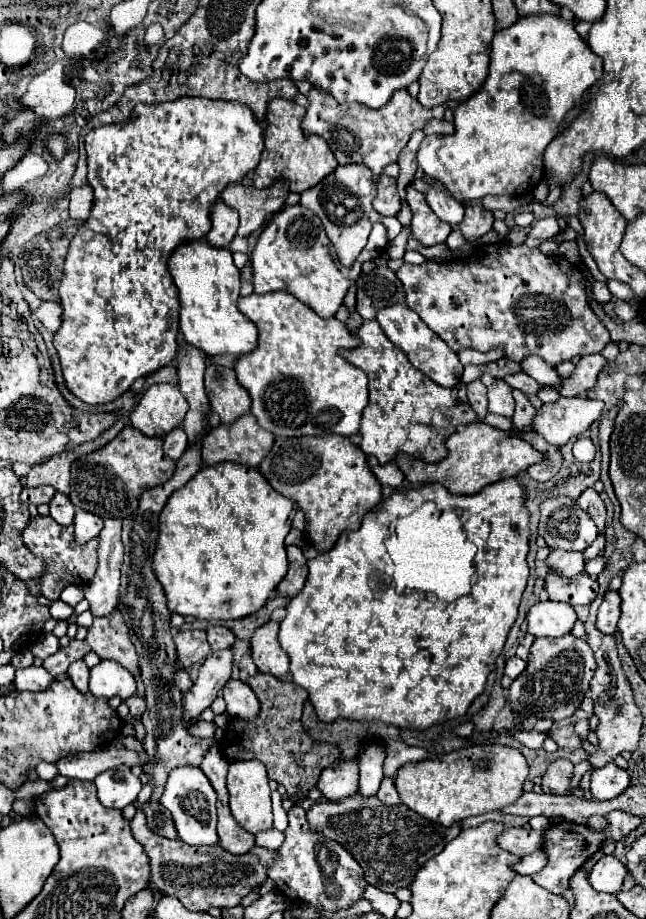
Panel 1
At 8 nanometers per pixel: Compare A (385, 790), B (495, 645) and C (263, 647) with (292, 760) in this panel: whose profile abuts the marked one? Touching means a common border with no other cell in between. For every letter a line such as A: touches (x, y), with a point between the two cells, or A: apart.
A: apart
B: touches (301, 687)
C: touches (270, 674)

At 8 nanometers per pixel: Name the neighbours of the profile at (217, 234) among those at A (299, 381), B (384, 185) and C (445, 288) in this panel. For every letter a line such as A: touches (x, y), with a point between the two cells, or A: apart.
A: apart
B: apart
C: apart

